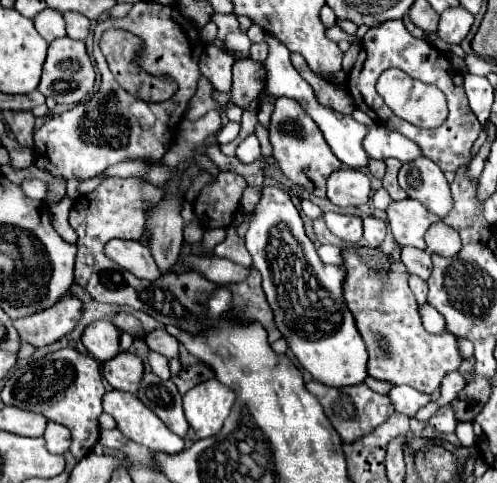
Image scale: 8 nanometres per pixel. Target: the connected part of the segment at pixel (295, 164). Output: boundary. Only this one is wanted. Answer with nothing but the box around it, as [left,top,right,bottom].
[269,97,343,199]

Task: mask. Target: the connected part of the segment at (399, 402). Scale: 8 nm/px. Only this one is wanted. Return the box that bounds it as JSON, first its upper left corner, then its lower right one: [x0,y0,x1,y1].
[389,385,431,417]

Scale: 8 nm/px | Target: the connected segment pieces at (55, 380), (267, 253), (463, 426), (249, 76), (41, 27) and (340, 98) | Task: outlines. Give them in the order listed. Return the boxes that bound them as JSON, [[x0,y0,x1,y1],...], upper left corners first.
[[1,349,105,461],[245,187,367,387],[455,423,475,447],[231,57,265,109],[33,9,65,43],[291,53,355,113]]

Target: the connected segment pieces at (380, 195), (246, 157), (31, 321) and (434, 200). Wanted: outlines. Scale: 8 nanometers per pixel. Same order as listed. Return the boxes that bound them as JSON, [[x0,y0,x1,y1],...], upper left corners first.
[[373,189,391,211],[237,135,261,163],[13,293,81,347],[399,157,453,215]]

